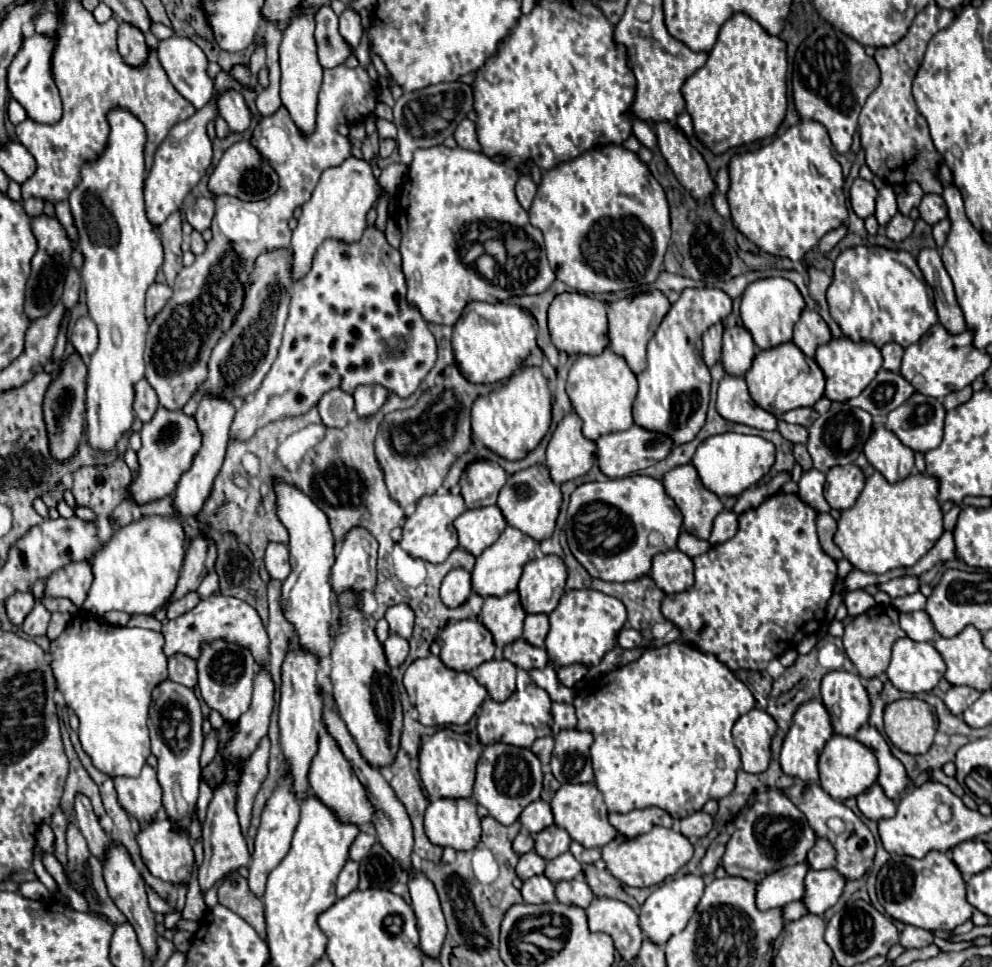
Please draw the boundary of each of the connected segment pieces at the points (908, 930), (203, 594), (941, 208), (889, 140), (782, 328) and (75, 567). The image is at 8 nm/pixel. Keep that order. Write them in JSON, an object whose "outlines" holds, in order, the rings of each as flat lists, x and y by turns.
{"outlines":[[[906,925,904,931,900,933,900,943,906,947,906,949,912,949,912,947,926,947,932,943,932,933,926,931,926,929,920,929,920,927,914,927,914,925]],[[212,571,210,575,204,577,204,581,200,583,200,587,198,587,196,593,198,593,200,599,208,599,216,589,218,589,218,575]],[[924,195,922,203,920,203,920,215,928,225,942,221,948,215,942,195]],[[930,1,916,15,904,39,900,39,890,47,878,47,874,53,874,59,880,67,880,85,868,97,866,105,860,111,858,131,862,149,866,153,866,165,876,177,880,177,888,185,908,185,916,181,924,189,924,193,942,193,942,183,938,181,938,169,940,163,944,163,944,159,936,151,930,139,926,119,916,109,910,89,916,71,922,63,928,41,932,39,932,35,936,35,936,31,948,27,952,19,954,11,942,9,934,1]],[[768,277,750,283,742,295,740,317,744,329,752,335,758,349,770,349,780,343,792,341,792,329,804,309,804,299,798,287,784,277]],[[80,561,80,563,68,563,60,571,54,571,48,581,44,595,46,597,68,597,72,603,78,607,84,603,86,593,92,585,92,569,90,563]]]}

